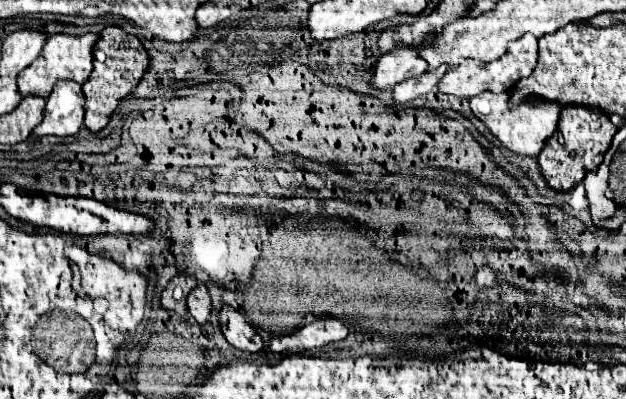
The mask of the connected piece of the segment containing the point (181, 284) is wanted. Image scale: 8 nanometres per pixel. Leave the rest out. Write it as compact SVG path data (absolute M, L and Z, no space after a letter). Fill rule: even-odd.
M178 273L170 279L170 283L166 285L166 289L162 291L162 307L168 309L174 315L180 317L188 317L188 309L186 309L186 297L192 291L192 287L196 285L196 277L188 273Z

